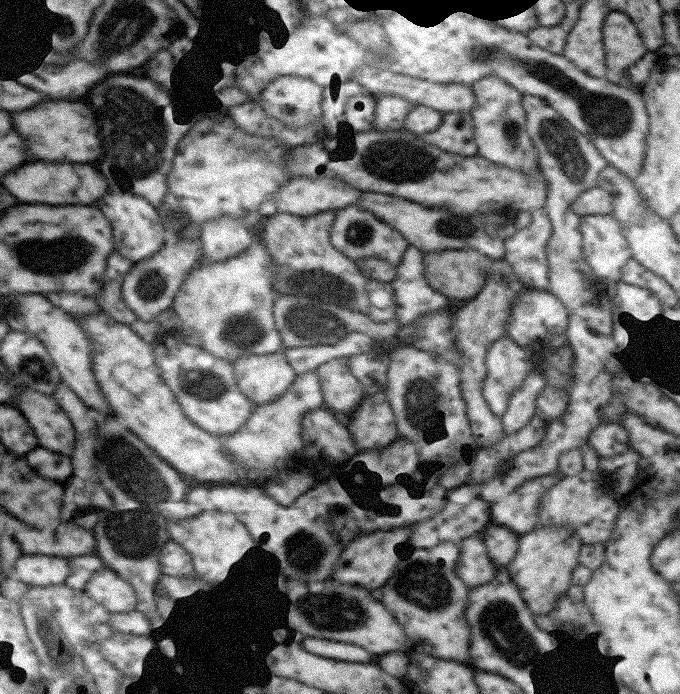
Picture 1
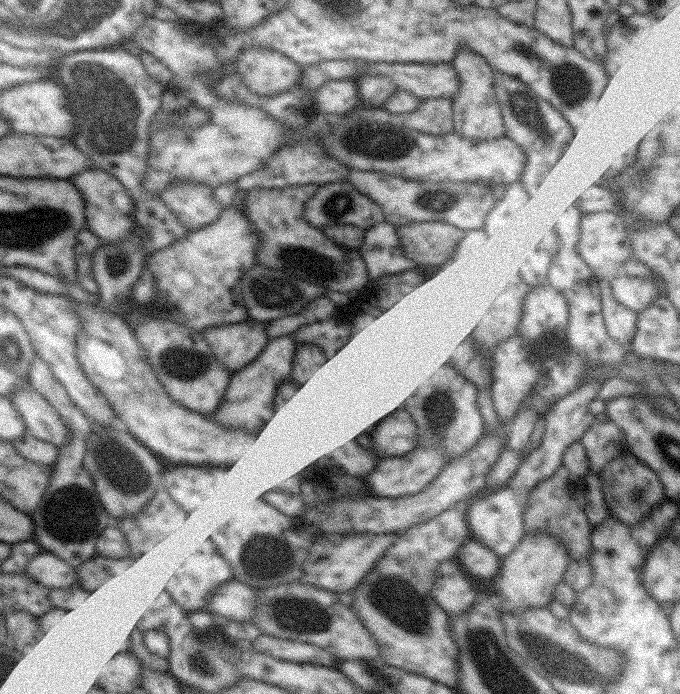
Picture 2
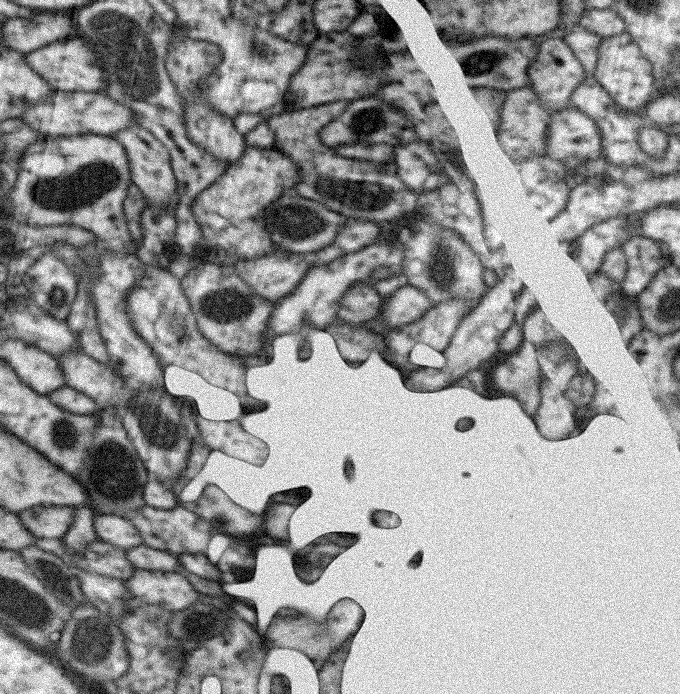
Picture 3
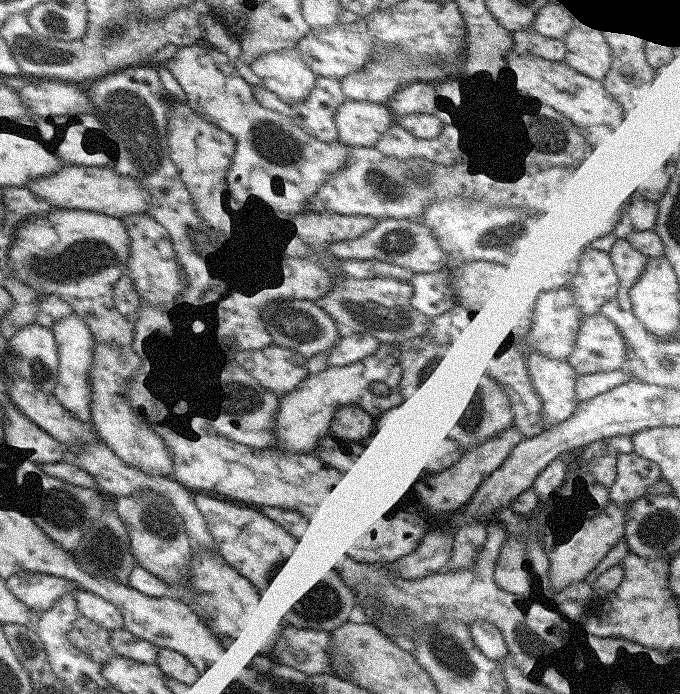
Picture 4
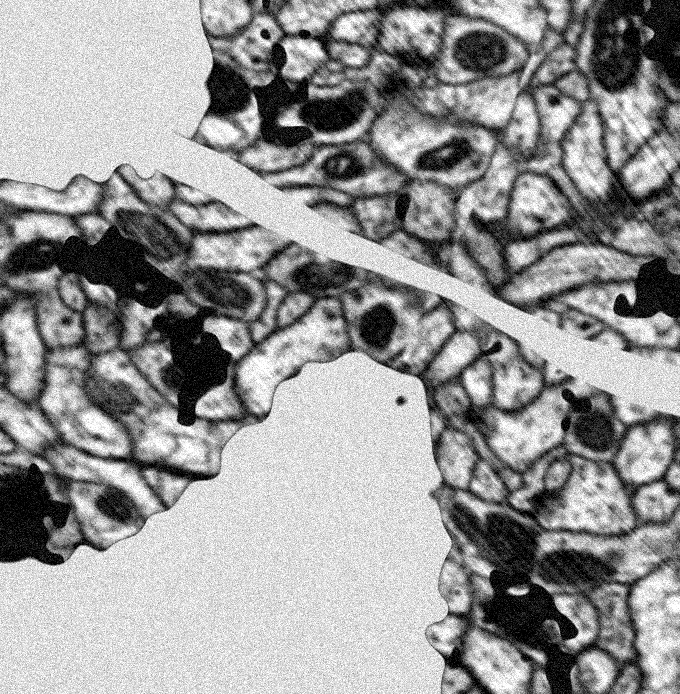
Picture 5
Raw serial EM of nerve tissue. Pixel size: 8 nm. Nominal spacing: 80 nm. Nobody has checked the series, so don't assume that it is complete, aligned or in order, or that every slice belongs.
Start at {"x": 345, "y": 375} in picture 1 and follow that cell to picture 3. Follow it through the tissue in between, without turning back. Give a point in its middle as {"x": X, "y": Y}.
{"x": 359, "y": 304}

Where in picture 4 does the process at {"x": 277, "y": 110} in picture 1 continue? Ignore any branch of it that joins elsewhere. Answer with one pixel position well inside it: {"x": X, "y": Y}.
{"x": 285, "y": 74}

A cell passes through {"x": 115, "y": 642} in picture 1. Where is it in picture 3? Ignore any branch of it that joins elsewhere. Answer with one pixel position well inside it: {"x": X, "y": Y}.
{"x": 169, "y": 590}

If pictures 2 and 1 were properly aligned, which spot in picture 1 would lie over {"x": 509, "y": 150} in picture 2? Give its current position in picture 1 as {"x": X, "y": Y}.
{"x": 536, "y": 174}

